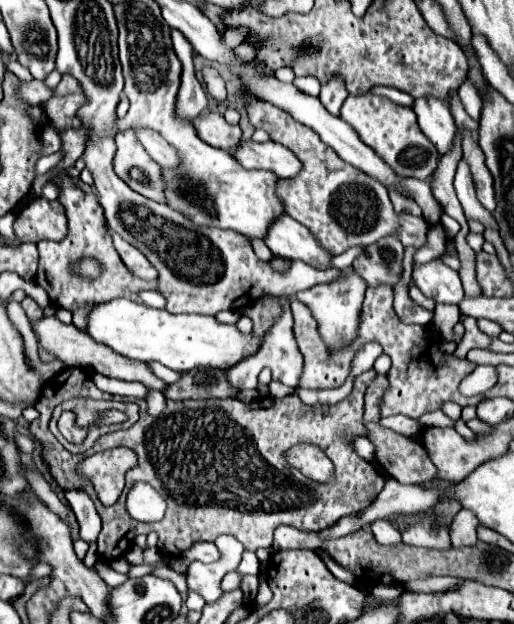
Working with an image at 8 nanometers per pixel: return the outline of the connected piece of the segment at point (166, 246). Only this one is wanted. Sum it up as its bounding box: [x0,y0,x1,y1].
[84,138,340,314]

